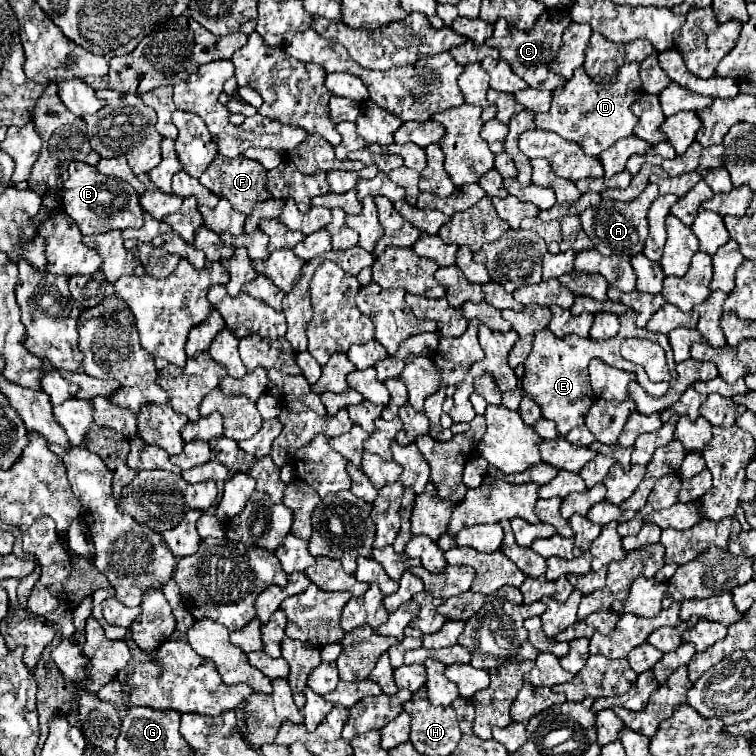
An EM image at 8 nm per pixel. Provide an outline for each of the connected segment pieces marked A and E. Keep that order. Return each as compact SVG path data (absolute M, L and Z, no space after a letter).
M648 183L648 187L632 201L614 201L614 199L602 199L602 207L588 207L580 219L586 235L592 239L594 247L602 255L636 255L642 251L644 241L648 237L648 221L646 213L650 209L650 203L658 197L658 185Z
M628 309L628 313L624 313L624 315L620 315L618 317L620 333L616 337L612 337L610 341L592 341L592 339L576 337L576 335L568 335L566 339L562 339L562 337L556 337L548 329L542 329L534 335L532 351L530 351L528 359L524 361L526 369L524 369L522 389L542 407L542 415L556 423L556 429L560 435L566 435L570 429L584 425L584 417L594 403L594 395L588 378L588 363L592 359L602 359L612 367L622 367L624 371L635 372L639 384L654 398L659 398L667 392L668 382L650 381L642 367L622 359L622 355L618 351L618 345L622 343L622 339L630 337L634 333L637 316L636 311L632 311L632 309Z

